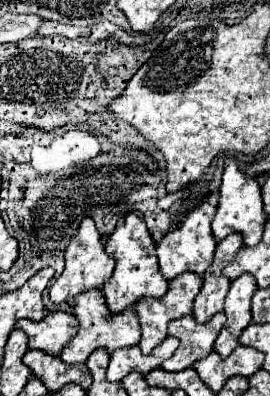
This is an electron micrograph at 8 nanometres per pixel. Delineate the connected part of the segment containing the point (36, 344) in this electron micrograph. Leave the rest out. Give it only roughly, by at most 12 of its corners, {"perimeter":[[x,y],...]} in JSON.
{"perimeter":[[49,312],[41,322],[19,320],[31,350],[59,354],[77,334],[77,318]]}

